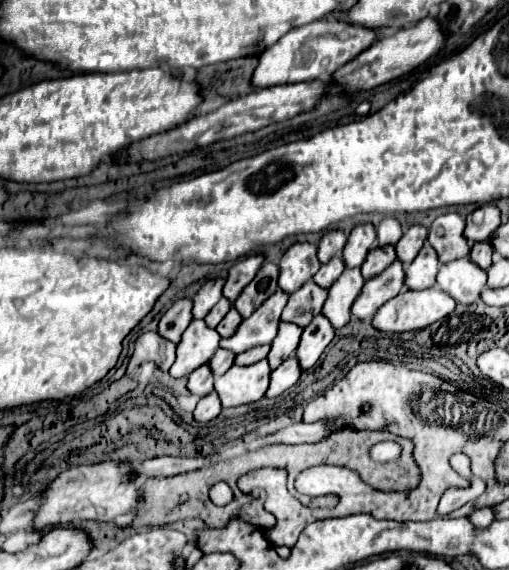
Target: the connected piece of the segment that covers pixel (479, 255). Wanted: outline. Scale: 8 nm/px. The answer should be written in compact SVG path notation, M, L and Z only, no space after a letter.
M477 242L471 248L471 260L481 266L483 270L487 270L491 266L491 254L493 254L493 246L489 242Z

